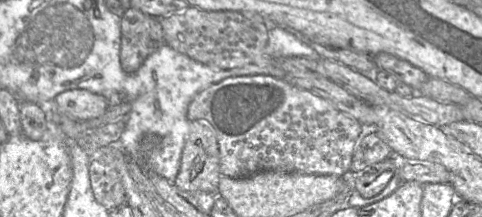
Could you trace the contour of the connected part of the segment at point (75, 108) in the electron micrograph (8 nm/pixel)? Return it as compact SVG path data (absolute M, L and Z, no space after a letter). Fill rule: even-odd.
M84 89L64 91L56 96L55 103L62 112L81 121L97 118L109 107L107 98Z

